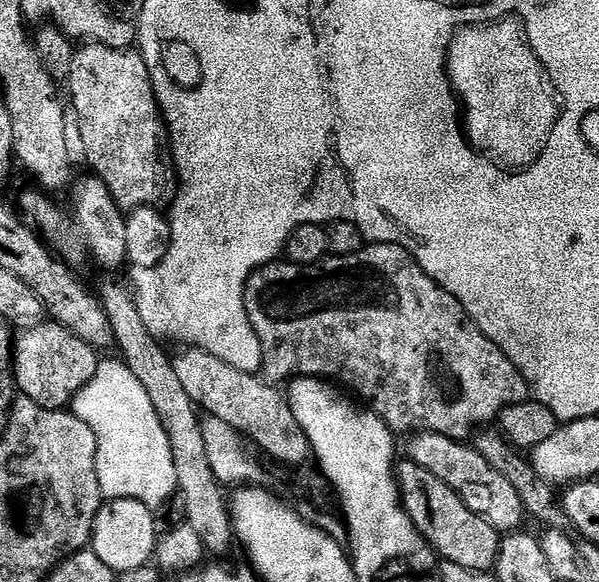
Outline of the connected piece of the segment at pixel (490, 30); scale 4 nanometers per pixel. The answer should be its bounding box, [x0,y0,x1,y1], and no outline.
[447,17,561,169]

